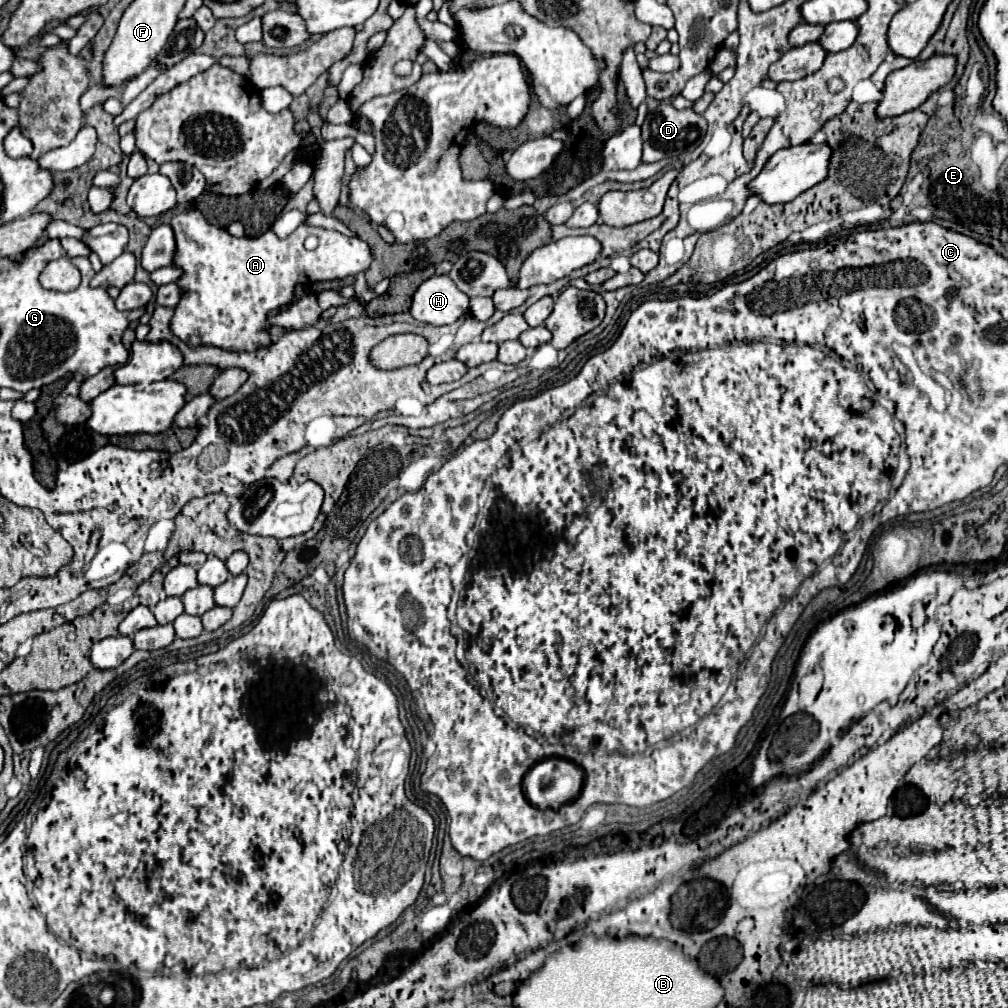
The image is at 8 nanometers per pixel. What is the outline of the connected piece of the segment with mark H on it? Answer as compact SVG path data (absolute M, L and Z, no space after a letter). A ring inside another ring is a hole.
M432 276L414 292L410 314L426 324L444 326L456 322L468 312L470 298L448 280L448 276Z

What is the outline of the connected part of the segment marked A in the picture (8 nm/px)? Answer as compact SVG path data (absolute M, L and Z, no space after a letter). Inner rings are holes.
M192 208L188 212L180 212L170 222L174 236L176 236L176 256L174 264L184 270L184 276L178 284L184 288L182 300L176 306L174 318L170 322L170 330L184 340L188 346L210 344L226 350L256 350L260 346L270 344L268 328L268 314L286 306L292 300L296 284L308 284L318 280L340 280L346 276L356 276L368 270L372 262L372 252L368 244L360 238L348 238L336 230L324 230L314 226L298 226L288 238L280 240L274 232L264 232L258 238L236 238L230 236L226 230L210 224L200 210ZM308 236L318 238L316 250L306 250L304 240Z

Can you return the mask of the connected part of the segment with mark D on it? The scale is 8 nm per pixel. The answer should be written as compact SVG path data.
M668 100L660 102L656 110L648 112L642 124L642 140L644 140L644 156L642 162L658 162L662 158L680 156L682 152L696 150L698 144L704 140L706 134L706 120L704 116L696 114L692 108L676 110Z

